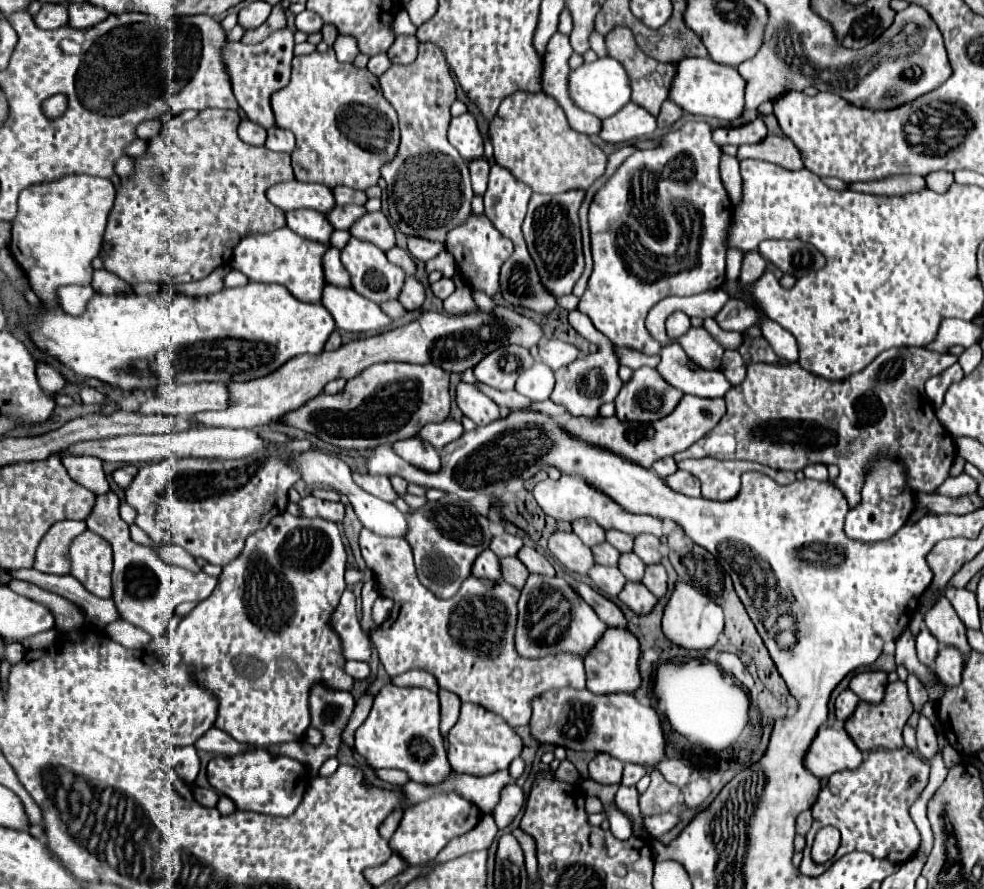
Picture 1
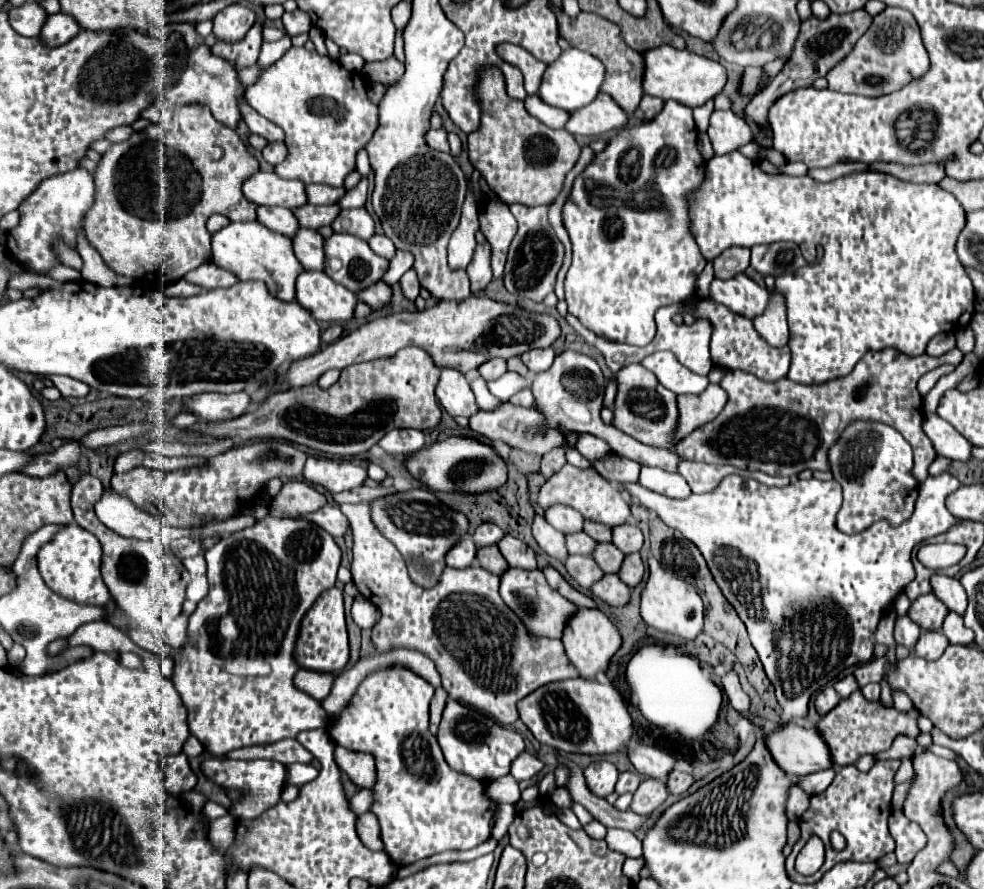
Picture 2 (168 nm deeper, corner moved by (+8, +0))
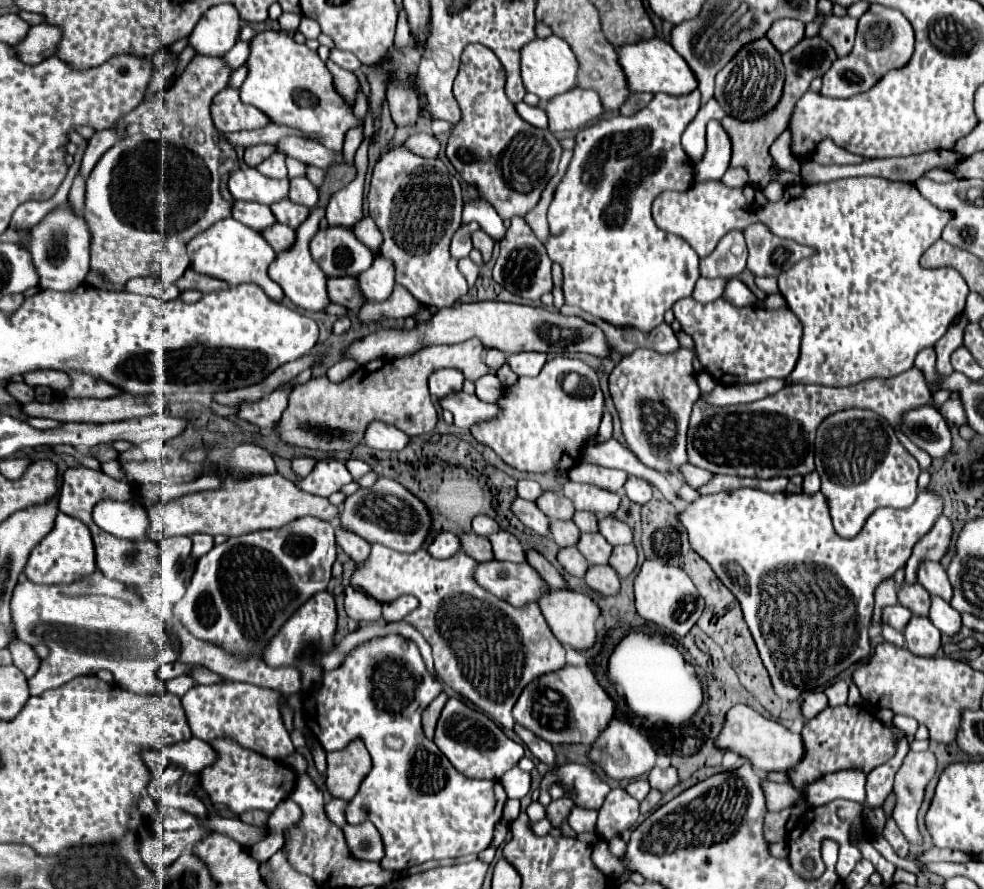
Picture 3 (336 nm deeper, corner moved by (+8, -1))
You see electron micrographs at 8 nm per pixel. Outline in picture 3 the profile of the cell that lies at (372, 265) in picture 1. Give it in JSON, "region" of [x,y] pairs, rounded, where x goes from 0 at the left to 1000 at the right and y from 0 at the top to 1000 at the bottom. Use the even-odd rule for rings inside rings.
{"region":[[[350,255],[323,260],[315,271],[315,285],[333,312],[364,312],[380,296],[378,282]]]}

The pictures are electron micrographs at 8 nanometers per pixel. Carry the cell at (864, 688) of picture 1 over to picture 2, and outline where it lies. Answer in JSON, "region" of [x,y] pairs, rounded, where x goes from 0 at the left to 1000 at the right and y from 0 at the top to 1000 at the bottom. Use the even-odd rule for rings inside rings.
{"region":[[[864,758],[864,760],[856,763],[854,767],[850,767],[850,769],[848,769],[848,776],[852,778],[852,783],[854,783],[854,785],[862,785],[868,776],[872,776],[872,769],[870,769],[868,760]]]}

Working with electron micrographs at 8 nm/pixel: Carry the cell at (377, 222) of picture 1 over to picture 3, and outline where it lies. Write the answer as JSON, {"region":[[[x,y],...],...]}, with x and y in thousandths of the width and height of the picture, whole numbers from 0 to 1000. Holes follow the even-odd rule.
{"region":[[[376,154],[369,157],[364,166],[364,174],[361,174],[360,187],[363,196],[348,215],[339,217],[335,228],[331,231],[331,246],[337,255],[352,255],[358,258],[368,244],[368,210],[370,210],[371,197],[374,188],[374,165]]]}

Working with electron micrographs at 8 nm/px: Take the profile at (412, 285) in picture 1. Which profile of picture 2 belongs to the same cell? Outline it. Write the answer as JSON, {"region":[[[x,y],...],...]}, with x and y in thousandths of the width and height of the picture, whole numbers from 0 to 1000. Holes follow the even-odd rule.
{"region":[[[384,317],[384,319],[380,319],[380,322],[376,322],[376,324],[372,324],[372,326],[368,326],[368,328],[362,331],[364,337],[372,340],[380,349],[382,346],[388,346],[390,342],[394,342],[396,340],[396,333],[398,333],[398,326],[390,317]]]}

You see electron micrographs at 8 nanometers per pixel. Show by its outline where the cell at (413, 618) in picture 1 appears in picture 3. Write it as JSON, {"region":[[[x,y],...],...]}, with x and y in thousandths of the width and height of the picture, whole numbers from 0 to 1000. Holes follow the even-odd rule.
{"region":[[[378,611],[374,629],[362,638],[356,658],[372,665],[386,678],[421,669],[427,681],[409,699],[425,708],[437,723],[445,762],[504,814],[520,820],[520,795],[530,775],[543,764],[575,750],[575,732],[563,719],[545,678],[526,685],[504,674],[482,654],[484,638],[486,633],[472,620],[461,624],[461,629],[445,631],[433,618],[413,624]]]}

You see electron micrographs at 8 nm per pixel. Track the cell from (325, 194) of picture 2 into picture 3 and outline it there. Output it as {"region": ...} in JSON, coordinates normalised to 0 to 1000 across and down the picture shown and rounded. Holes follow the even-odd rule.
{"region":[[[311,199],[295,201],[295,206],[297,206],[295,219],[293,219],[295,226],[311,231],[311,233],[321,233],[321,228],[323,228],[323,213]]]}

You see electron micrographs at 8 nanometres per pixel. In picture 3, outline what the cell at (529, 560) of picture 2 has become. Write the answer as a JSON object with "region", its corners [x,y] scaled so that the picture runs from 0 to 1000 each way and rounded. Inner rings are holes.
{"region":[[[506,597],[502,602],[496,604],[502,618],[502,627],[506,631],[520,631],[520,633],[535,633],[535,618],[530,615],[530,611],[514,600],[514,597]]]}

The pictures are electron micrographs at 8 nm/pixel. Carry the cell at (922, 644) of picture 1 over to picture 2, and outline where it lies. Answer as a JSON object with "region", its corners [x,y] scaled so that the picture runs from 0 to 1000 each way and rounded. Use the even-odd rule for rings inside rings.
{"region":[[[911,693],[911,702],[909,702],[911,724],[929,729],[929,722],[933,722],[933,715],[935,715],[935,704],[931,700],[927,700],[923,693]]]}

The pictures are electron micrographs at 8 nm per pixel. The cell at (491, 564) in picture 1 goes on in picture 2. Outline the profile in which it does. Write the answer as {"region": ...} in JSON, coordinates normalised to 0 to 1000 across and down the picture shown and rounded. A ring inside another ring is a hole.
{"region":[[[472,605],[470,610],[465,610],[465,614],[461,614],[457,623],[453,623],[453,637],[459,637],[459,639],[474,639],[482,630],[484,630],[484,612],[478,605]]]}

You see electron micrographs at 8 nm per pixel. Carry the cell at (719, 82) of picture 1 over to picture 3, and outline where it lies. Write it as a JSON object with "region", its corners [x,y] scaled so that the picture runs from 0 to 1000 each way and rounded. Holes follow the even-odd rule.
{"region":[[[667,42],[661,46],[648,46],[628,55],[628,71],[632,71],[640,102],[644,105],[677,105],[677,107],[699,107],[709,100],[709,89],[693,62],[675,44]]]}

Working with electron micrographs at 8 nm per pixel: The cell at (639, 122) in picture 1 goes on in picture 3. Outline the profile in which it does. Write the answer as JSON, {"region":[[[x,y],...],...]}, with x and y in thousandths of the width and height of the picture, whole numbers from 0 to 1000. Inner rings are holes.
{"region":[[[583,98],[579,107],[569,107],[555,118],[555,127],[559,129],[559,147],[589,147],[600,136],[612,132],[614,120],[610,107],[606,102]]]}

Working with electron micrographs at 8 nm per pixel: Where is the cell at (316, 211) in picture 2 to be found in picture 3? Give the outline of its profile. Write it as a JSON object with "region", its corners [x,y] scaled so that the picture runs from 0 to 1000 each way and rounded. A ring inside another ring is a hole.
{"region":[[[287,224],[285,228],[274,231],[274,235],[278,237],[278,242],[280,242],[280,246],[283,246],[285,251],[295,253],[297,258],[305,255],[305,253],[311,249],[311,244],[315,242],[315,235],[313,235],[313,233],[303,231],[303,228],[297,228],[295,224]]]}

